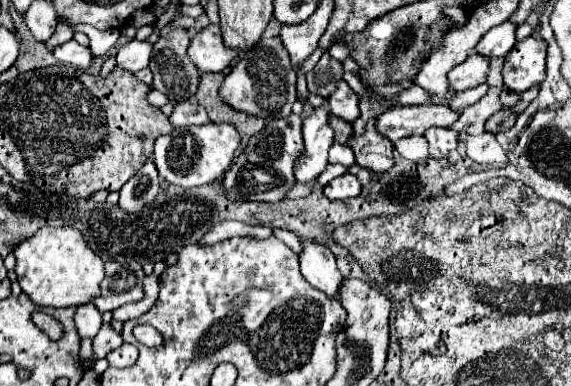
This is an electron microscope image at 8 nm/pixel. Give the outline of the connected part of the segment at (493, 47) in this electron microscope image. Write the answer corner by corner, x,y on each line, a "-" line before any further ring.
510,20
490,28
490,32
486,32
486,36
478,42
476,52
486,58
504,58
516,44
516,28
518,26

